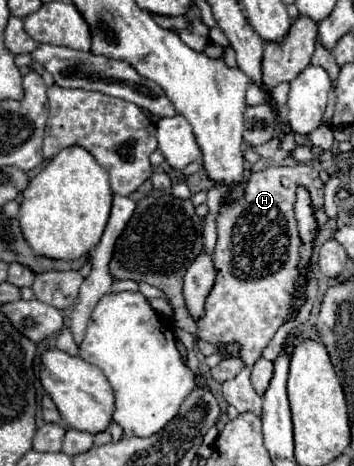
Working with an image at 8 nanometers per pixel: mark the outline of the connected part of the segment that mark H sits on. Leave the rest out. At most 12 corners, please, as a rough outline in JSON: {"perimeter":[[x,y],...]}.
{"perimeter":[[307,163],[269,167],[219,205],[217,279],[199,339],[239,345],[221,385],[261,415],[253,363],[287,321],[299,279],[295,191]]}

